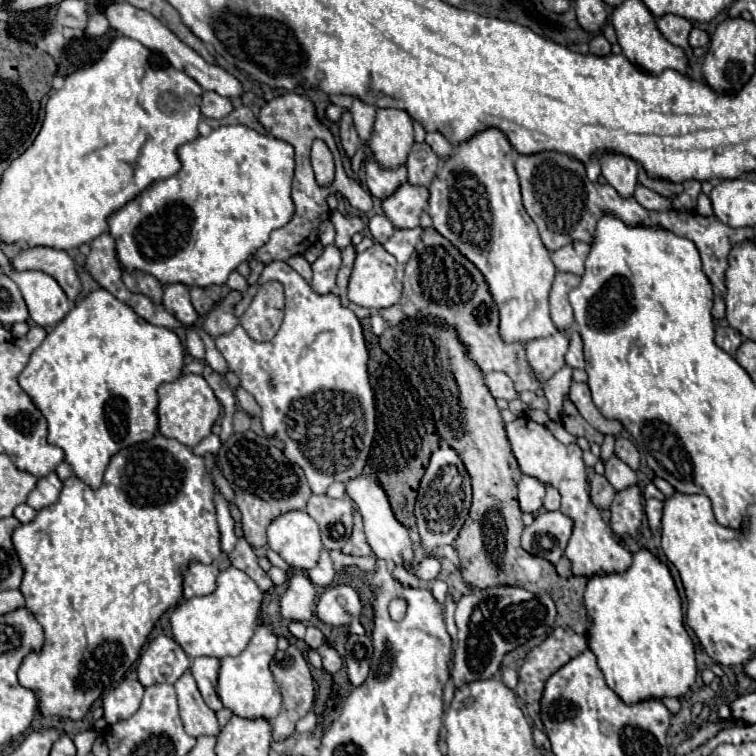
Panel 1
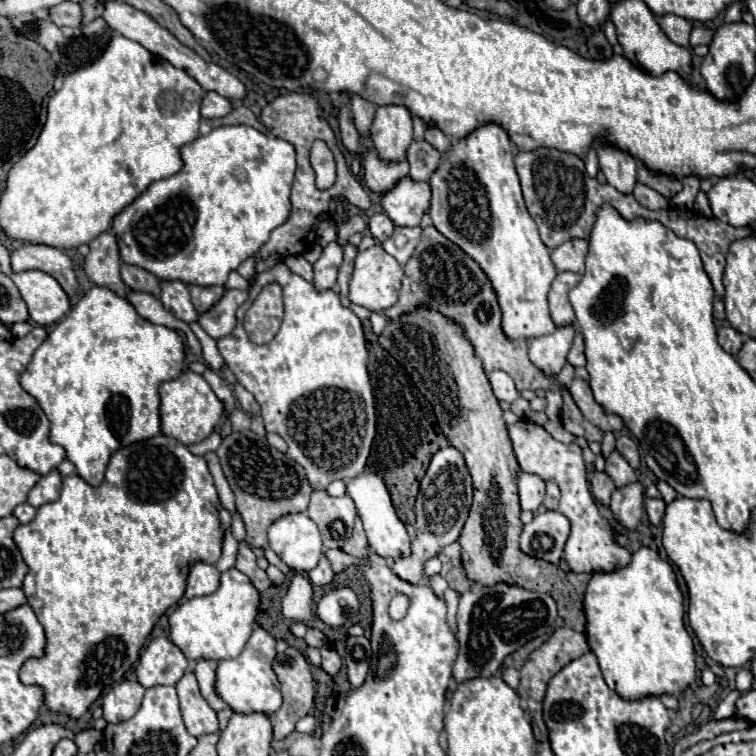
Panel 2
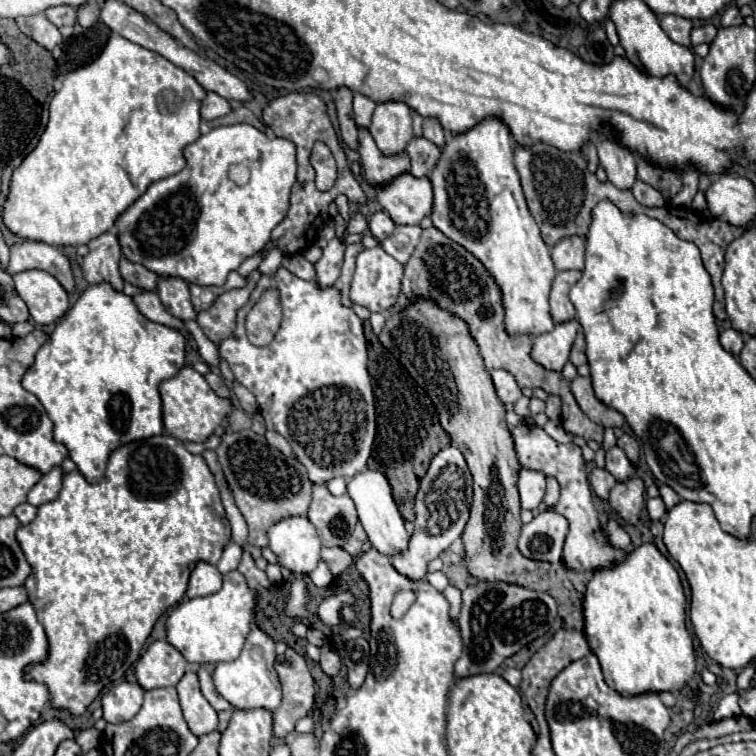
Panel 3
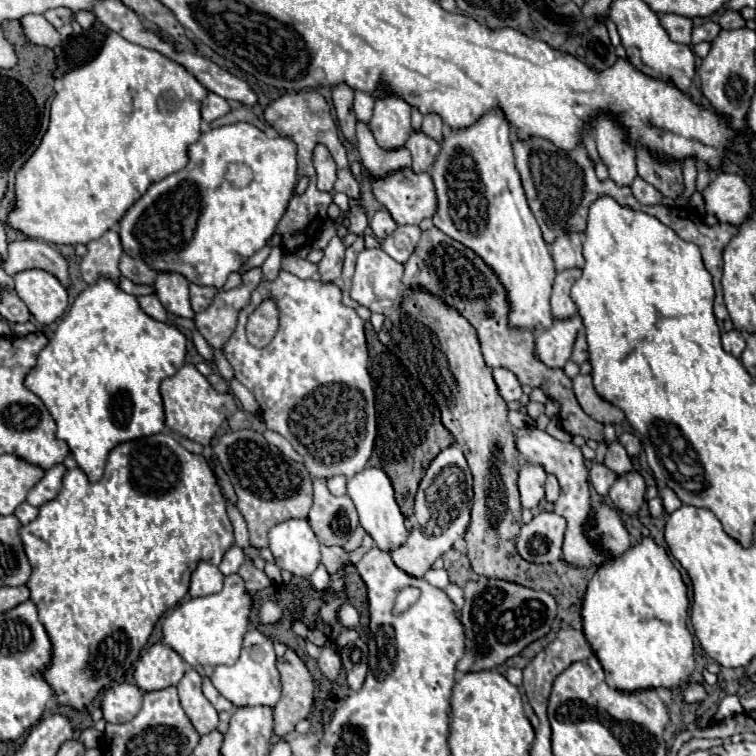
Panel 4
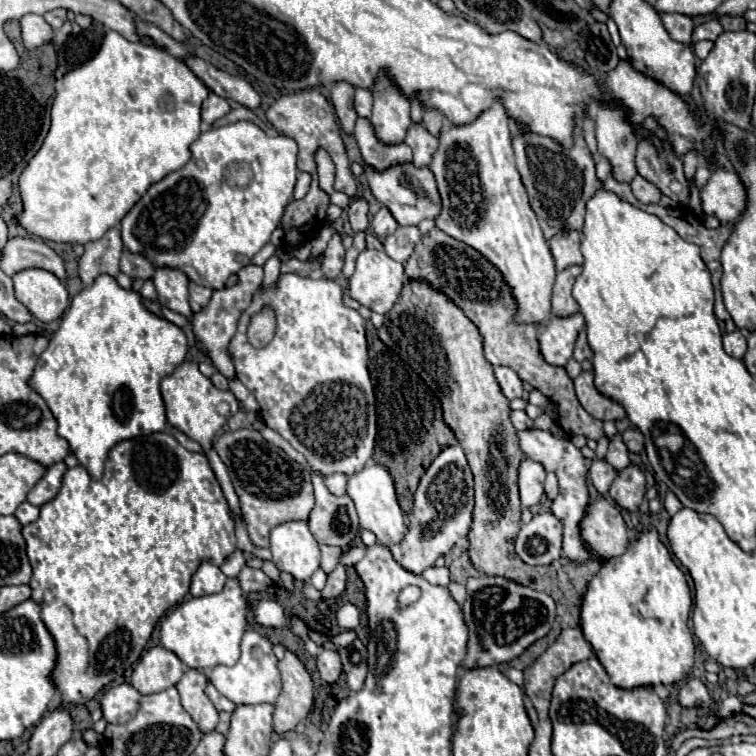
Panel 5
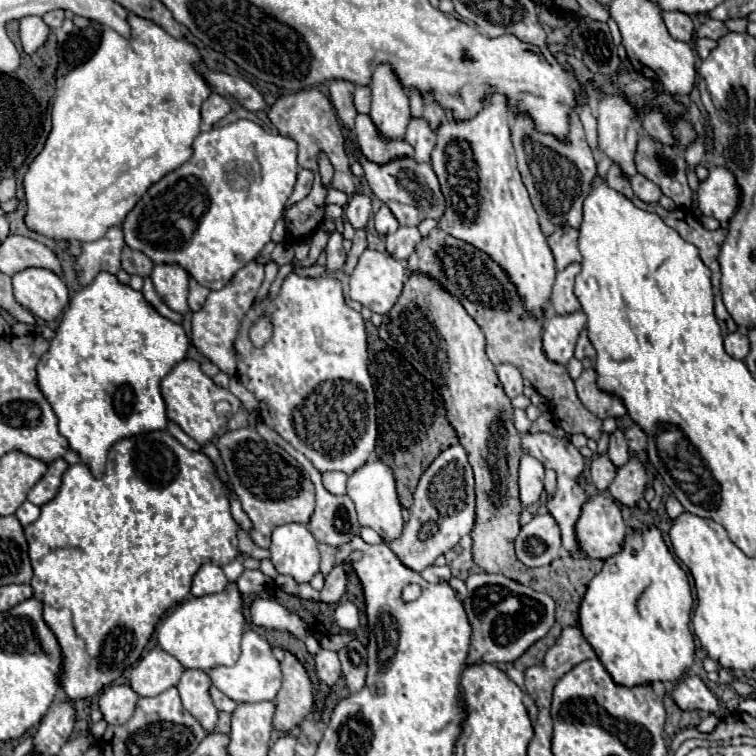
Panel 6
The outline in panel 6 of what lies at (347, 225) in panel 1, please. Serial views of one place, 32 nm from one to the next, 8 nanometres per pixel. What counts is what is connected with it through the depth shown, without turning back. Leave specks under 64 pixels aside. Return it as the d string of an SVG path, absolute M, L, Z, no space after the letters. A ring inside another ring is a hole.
M352 194L346 204L346 216L354 228L364 228L372 214L372 200L366 194Z

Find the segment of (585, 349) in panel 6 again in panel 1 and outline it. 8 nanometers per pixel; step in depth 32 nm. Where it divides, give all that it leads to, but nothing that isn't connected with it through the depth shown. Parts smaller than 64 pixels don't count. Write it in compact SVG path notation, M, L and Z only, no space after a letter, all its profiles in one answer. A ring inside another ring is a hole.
M576 326L570 328L570 348L566 354L566 364L572 368L584 368L584 354L582 354L582 346L584 342L580 340L580 334L576 330Z

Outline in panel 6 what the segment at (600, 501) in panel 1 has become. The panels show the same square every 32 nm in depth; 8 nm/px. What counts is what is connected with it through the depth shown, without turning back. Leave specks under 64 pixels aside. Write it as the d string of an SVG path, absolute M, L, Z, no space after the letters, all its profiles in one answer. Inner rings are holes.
M598 454L592 458L590 472L592 472L592 480L594 480L596 488L600 492L604 492L616 476L616 466L612 464L612 460L608 460L608 454Z

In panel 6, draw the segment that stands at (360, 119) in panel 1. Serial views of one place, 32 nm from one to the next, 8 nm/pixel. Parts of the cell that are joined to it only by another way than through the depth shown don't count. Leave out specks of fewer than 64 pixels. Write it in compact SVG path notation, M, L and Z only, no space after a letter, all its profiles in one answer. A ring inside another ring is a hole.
M358 86L356 94L354 94L354 106L356 106L356 110L368 114L368 110L370 110L370 98L372 98L370 88L368 86Z

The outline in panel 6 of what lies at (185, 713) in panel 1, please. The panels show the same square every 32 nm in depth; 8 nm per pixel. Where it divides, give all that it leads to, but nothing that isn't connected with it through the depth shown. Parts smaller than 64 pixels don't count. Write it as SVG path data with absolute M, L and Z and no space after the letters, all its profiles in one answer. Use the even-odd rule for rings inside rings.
M186 670L178 682L178 692L184 708L212 732L218 722L218 710L210 698L212 680L204 670Z

